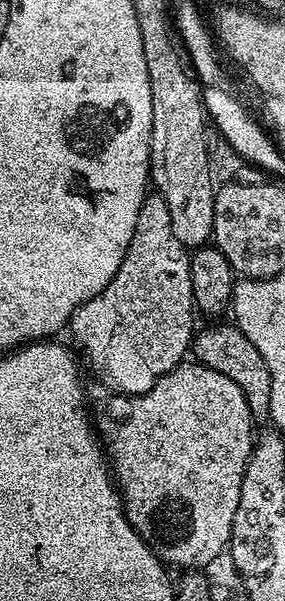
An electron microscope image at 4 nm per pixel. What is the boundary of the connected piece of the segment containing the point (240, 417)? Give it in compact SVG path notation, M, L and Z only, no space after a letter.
M184 362L177 365L172 372L165 373L145 394L140 396L112 395L112 400L93 416L94 427L101 437L102 447L106 451L119 494L123 498L123 511L127 514L127 521L131 523L133 530L137 530L140 538L150 546L152 552L168 566L172 563L208 564L211 566L222 552L224 555L228 551L233 530L233 514L237 514L237 502L241 502L241 482L253 447L253 432L251 436L253 419L241 388L225 374L209 369L203 363L192 363Z

